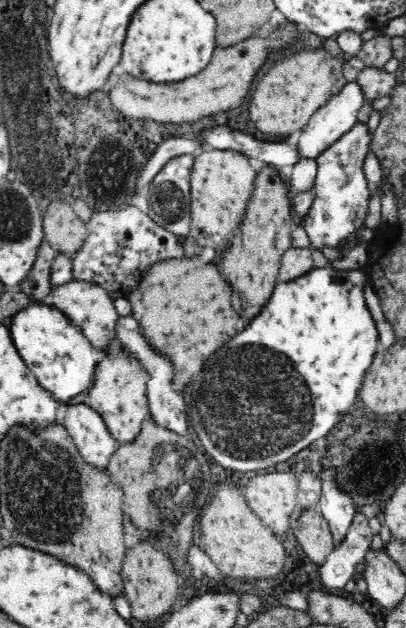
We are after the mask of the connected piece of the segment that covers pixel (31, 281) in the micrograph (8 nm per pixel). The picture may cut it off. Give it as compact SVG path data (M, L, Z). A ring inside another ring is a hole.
M46 238L39 248L37 260L30 269L29 275L26 276L22 284L18 284L19 292L36 303L48 301L48 297L52 293L51 268L59 253L50 247Z

